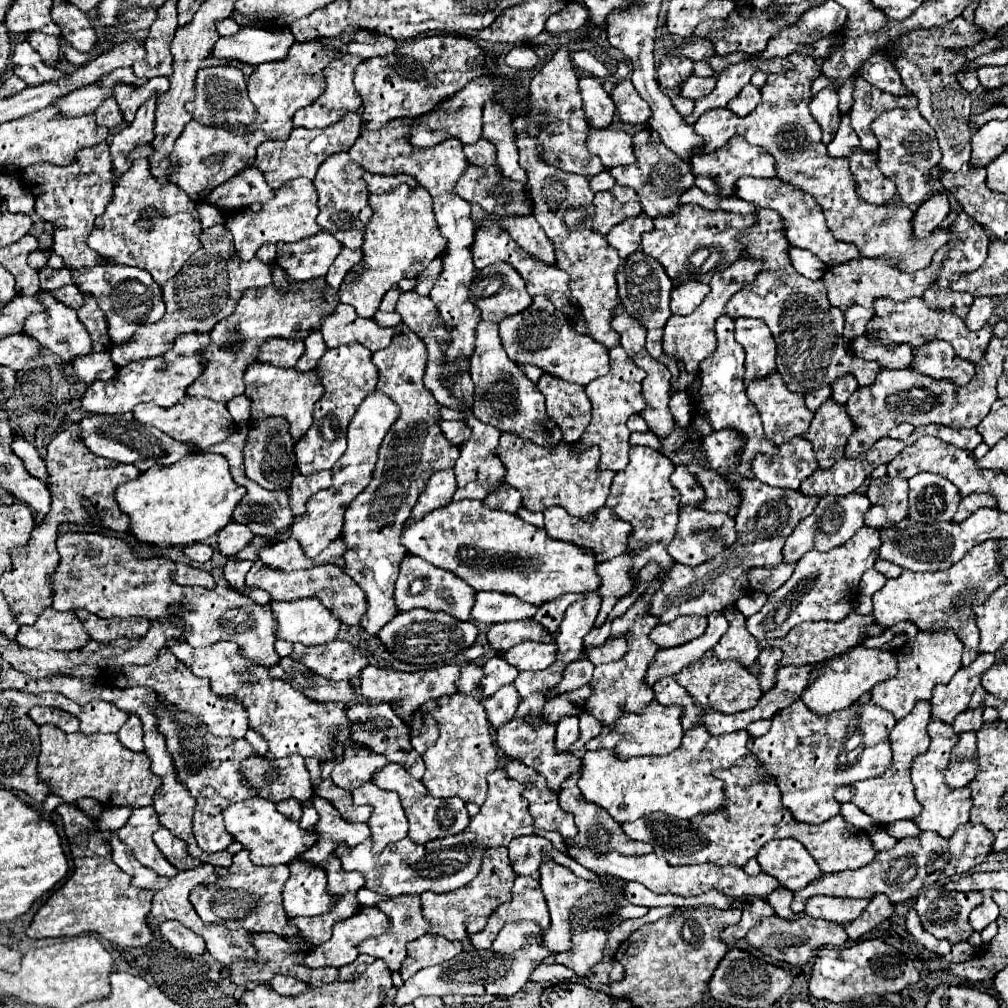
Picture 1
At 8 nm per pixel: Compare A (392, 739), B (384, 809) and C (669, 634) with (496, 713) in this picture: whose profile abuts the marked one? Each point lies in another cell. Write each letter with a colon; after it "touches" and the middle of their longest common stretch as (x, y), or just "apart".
A: apart
B: apart
C: apart

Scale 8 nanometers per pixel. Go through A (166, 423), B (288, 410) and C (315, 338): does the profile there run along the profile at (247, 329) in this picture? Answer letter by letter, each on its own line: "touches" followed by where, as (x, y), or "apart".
A: touches (206, 397)
B: touches (244, 373)
C: touches (309, 332)

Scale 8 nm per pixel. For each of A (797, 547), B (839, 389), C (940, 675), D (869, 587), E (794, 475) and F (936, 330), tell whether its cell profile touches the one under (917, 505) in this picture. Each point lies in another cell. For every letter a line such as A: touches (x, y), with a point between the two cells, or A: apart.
A: apart
B: apart
C: apart
D: apart
E: apart
F: apart

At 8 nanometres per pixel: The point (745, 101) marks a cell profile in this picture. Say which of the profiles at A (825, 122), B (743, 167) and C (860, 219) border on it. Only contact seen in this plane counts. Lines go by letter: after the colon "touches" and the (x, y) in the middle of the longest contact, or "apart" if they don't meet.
A: apart
B: apart
C: touches (750, 111)

